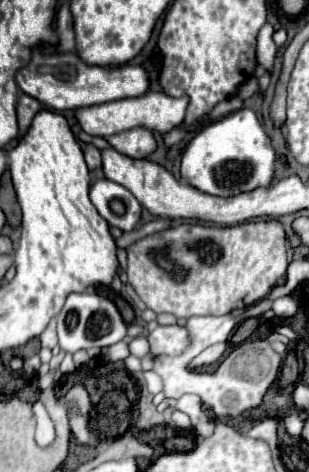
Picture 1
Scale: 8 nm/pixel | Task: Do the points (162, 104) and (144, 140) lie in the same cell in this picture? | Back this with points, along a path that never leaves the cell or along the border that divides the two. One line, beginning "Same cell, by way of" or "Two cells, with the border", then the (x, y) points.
Two cells, with the border (105, 138), (136, 127), (147, 127), (155, 132)

